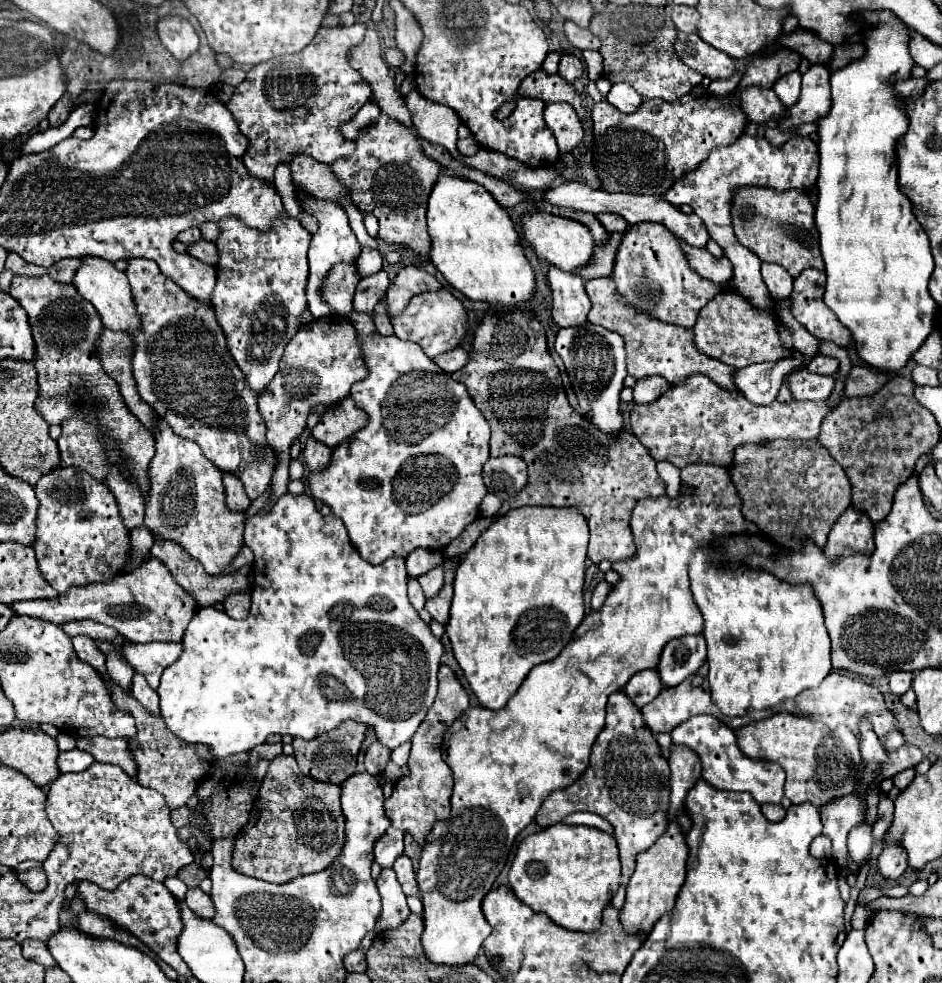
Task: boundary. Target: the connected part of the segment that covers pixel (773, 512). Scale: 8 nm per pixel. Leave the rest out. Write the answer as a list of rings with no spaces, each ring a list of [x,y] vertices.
[[[817,440],[739,446],[729,472],[743,500],[743,516],[773,542],[793,550],[801,550],[807,540],[823,548],[831,526],[851,504],[851,484],[843,468]]]

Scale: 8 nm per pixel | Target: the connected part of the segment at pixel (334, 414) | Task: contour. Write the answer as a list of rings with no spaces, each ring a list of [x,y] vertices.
[[[347,396],[341,402],[329,406],[329,410],[321,416],[319,424],[311,430],[311,436],[333,450],[341,442],[349,440],[357,430],[361,430],[365,422],[367,414],[359,410],[355,402]]]

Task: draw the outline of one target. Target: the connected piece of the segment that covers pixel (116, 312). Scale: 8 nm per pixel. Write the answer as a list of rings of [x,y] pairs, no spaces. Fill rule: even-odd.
[[[81,258],[81,264],[83,266],[79,266],[79,270],[73,278],[73,286],[87,302],[91,302],[97,308],[103,326],[109,330],[115,330],[115,332],[137,330],[141,324],[139,324],[139,316],[137,316],[137,310],[133,304],[127,276],[123,272],[119,272],[113,266],[113,262],[105,262],[103,258]]]

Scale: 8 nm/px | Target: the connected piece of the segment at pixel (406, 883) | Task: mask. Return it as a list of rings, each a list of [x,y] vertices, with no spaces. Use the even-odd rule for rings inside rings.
[[[407,856],[397,858],[393,870],[395,870],[395,874],[397,874],[397,880],[399,880],[401,886],[403,886],[403,892],[405,892],[407,896],[417,896],[417,894],[419,894],[419,888],[417,888],[417,880],[415,880],[415,872],[413,872],[411,860],[409,860]]]

